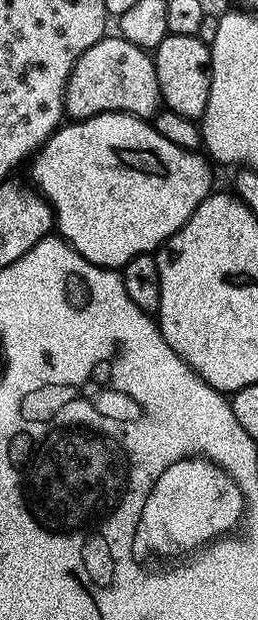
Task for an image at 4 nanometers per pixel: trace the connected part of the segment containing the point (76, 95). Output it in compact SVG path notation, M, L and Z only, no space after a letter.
M111 34L97 40L93 45L89 45L89 49L85 49L85 53L81 53L81 57L77 57L77 61L69 73L69 81L63 94L63 110L68 120L91 119L95 115L112 113L137 115L140 119L150 120L160 110L161 96L154 58L144 48L125 41L122 35Z

